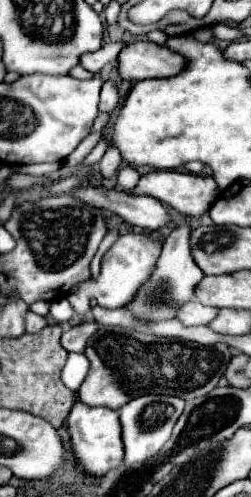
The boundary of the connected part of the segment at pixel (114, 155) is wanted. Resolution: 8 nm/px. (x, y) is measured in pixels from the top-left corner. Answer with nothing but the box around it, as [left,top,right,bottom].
[99,146,123,178]

